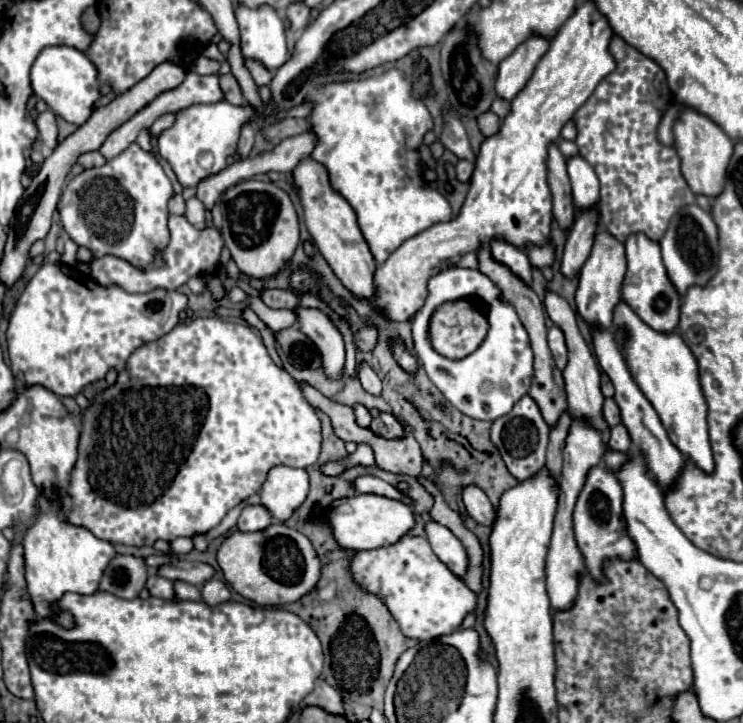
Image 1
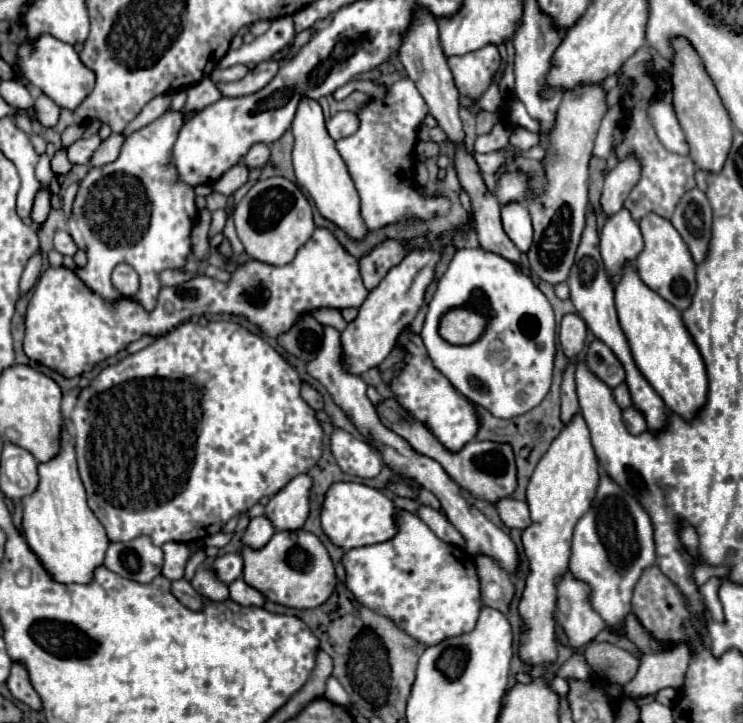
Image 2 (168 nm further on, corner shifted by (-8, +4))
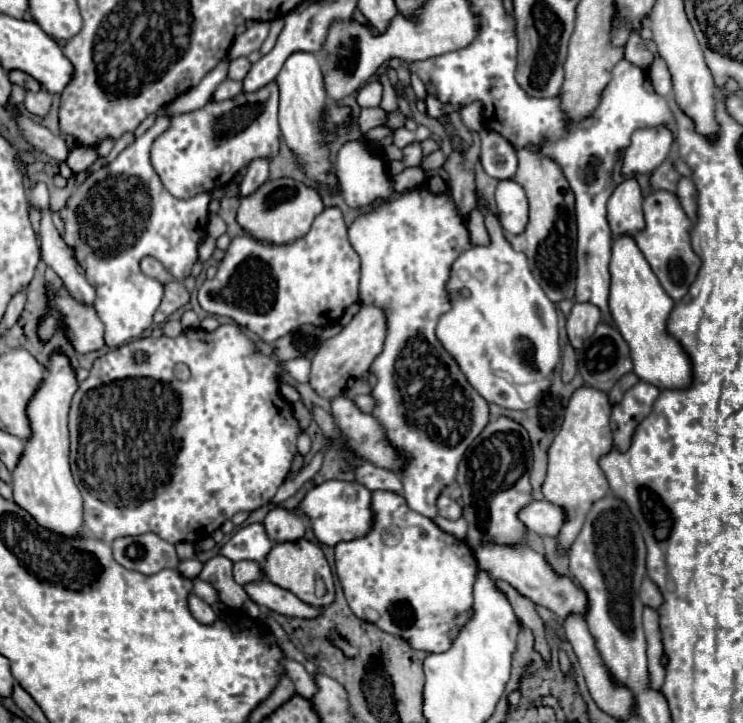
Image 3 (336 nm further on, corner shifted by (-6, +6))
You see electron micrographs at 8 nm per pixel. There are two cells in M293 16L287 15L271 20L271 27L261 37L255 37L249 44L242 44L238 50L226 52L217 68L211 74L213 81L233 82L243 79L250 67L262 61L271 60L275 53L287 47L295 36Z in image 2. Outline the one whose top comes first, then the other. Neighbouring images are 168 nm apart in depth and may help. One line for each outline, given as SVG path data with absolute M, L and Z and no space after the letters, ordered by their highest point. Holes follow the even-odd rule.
M287 15L271 20L271 27L261 37L255 37L249 44L242 44L238 50L226 52L220 59L217 68L227 69L237 64L252 66L262 61L271 60L275 53L287 47L295 36L293 16Z
M244 64L233 65L227 69L215 68L211 74L213 81L233 82L243 79L249 73L250 67Z

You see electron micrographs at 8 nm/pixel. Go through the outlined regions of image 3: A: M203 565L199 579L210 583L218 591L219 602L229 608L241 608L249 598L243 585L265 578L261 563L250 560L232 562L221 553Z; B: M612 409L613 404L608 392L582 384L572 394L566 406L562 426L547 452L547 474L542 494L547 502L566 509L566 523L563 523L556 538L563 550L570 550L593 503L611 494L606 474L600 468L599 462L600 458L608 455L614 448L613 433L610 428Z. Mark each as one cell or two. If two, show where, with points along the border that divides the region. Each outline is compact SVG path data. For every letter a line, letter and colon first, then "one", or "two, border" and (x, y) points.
A: two, border (234, 562), (232, 566), (233, 578), (242, 586)
B: one

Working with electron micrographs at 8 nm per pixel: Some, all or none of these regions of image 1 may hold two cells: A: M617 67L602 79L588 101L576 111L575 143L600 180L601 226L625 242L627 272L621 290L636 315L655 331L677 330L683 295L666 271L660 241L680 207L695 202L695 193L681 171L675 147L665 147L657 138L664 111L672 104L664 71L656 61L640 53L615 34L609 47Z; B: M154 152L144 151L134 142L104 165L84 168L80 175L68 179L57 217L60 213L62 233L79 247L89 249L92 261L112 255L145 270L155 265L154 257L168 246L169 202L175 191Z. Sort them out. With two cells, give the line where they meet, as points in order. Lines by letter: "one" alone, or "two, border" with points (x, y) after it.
A: two, border (625, 241), (633, 232), (643, 232), (658, 242)
B: one

